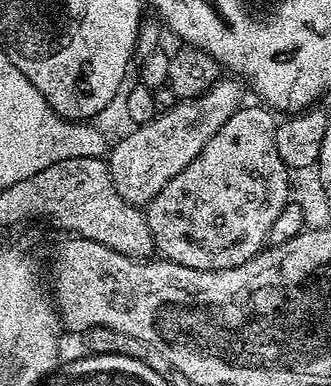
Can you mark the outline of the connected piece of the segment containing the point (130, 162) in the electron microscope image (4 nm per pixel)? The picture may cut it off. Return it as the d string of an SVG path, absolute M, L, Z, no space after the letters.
M221 77L207 92L193 99L180 100L157 118L131 129L107 157L116 193L133 205L146 206L188 163L201 154L211 136L242 106L242 82Z

